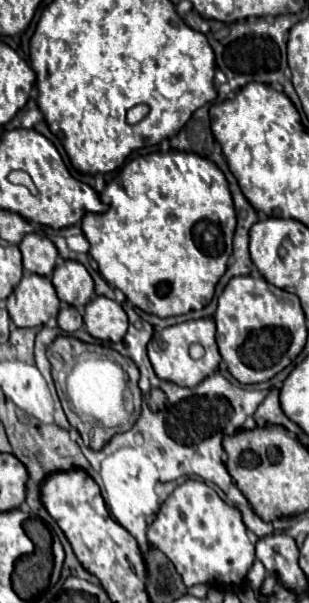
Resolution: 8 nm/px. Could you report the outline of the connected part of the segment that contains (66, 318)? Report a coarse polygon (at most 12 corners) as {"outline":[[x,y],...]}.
{"outline":[[62,305],[58,327],[64,333],[82,329],[78,309]]}

